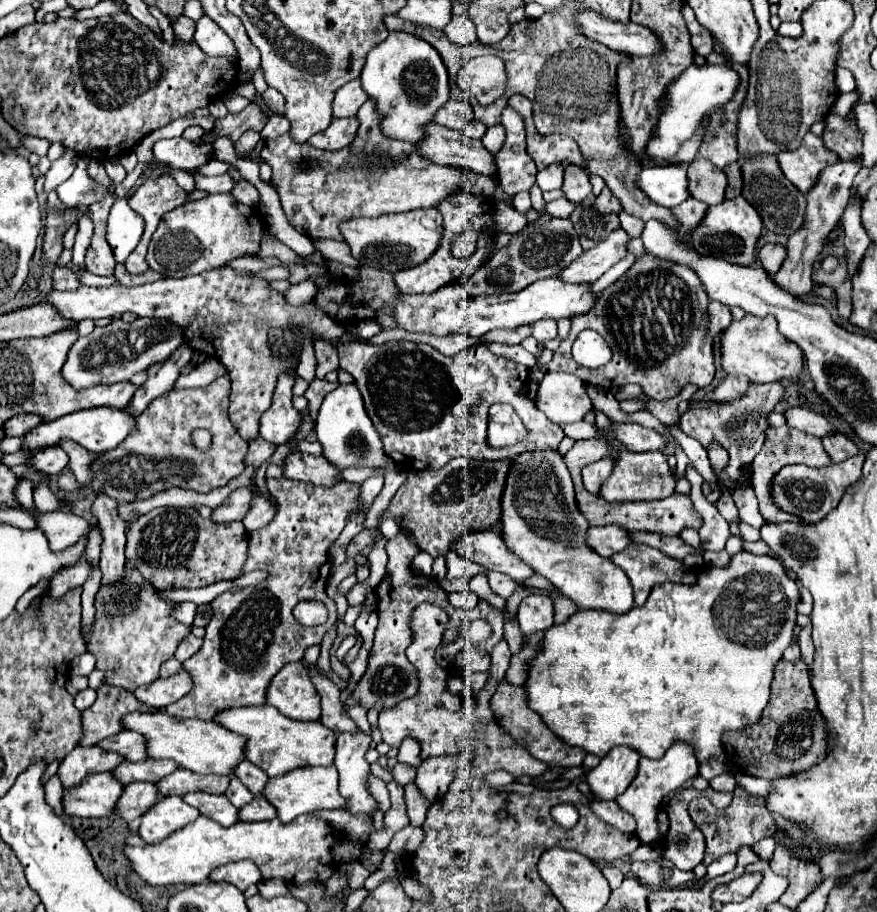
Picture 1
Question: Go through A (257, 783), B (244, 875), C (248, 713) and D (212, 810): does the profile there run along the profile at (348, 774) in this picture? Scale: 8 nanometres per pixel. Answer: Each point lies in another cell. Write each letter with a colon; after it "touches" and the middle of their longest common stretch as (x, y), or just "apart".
A: apart
B: apart
C: touches (335, 748)
D: apart

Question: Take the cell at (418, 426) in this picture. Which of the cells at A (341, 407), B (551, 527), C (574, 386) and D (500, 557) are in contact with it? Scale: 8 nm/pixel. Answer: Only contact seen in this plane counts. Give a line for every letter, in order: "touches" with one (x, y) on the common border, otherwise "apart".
A: touches (377, 432)
B: touches (534, 448)
C: touches (545, 414)
D: apart

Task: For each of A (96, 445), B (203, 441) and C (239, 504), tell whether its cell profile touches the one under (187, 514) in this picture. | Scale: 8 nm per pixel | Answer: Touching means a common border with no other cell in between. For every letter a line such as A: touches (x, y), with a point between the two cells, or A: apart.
A: apart
B: apart
C: touches (224, 522)

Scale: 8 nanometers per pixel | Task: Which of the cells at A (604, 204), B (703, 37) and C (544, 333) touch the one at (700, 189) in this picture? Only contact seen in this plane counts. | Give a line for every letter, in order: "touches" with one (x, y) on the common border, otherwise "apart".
A: apart
B: apart
C: apart

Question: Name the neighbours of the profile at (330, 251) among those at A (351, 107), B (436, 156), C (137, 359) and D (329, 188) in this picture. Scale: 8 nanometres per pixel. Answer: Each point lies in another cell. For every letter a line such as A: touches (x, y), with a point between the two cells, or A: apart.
A: apart
B: apart
C: apart
D: touches (329, 239)

